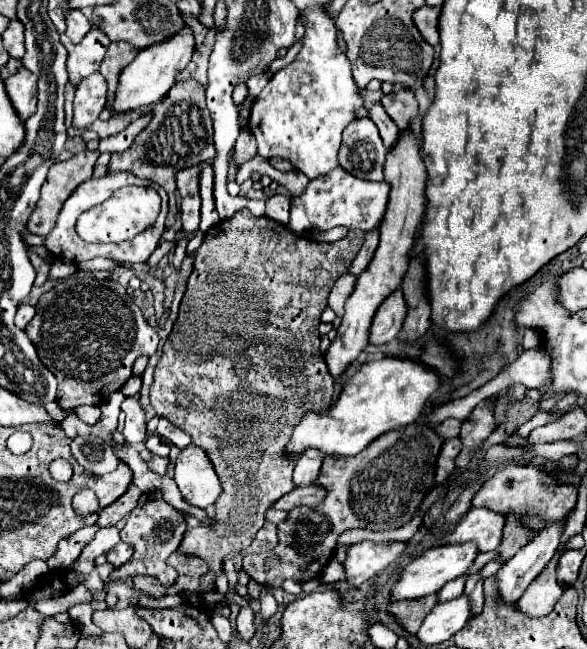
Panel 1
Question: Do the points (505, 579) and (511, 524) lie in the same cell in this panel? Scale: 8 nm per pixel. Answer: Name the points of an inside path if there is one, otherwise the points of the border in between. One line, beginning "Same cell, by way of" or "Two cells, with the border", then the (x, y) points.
Two cells, with the border (504, 563), (506, 563), (506, 561), (509, 561), (520, 549), (522, 549), (522, 547), (524, 547), (524, 545), (527, 545), (535, 537), (535, 534)

